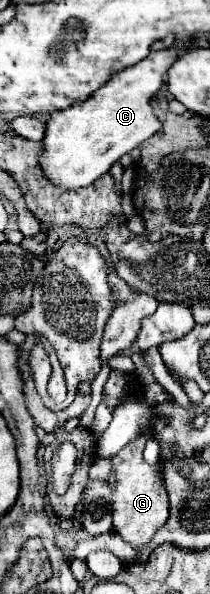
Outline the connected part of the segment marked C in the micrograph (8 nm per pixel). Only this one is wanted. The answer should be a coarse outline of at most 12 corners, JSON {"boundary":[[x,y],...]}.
{"boundary":[[188,48],[150,52],[52,112],[44,176],[86,188],[162,128],[150,100]]}

